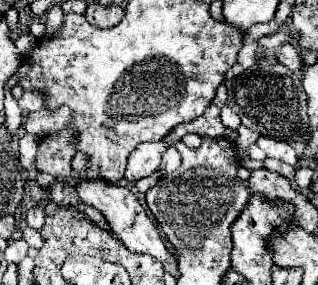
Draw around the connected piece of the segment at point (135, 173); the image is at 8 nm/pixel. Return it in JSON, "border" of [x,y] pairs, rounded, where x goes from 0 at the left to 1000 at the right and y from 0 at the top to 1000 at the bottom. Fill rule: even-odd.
{"border":[[[516,495],[434,509],[403,551],[396,635],[434,635],[434,628],[453,628],[453,621],[472,621],[478,607],[491,607],[522,523],[528,523],[528,502],[516,502]]]}

